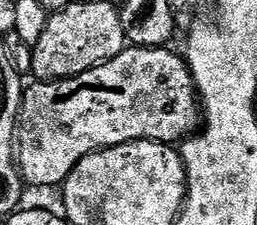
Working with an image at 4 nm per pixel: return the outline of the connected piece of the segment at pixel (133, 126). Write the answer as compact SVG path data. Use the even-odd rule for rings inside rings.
M128 46L121 54L117 54L104 64L97 65L93 70L89 70L80 76L74 76L68 80L48 80L46 82L35 82L24 91L23 105L19 108L19 123L17 125L17 163L19 171L28 185L36 184L39 188L51 188L62 185L69 173L85 158L94 152L100 152L102 148L112 148L128 144L134 140L155 140L159 144L174 145L184 138L190 137L201 124L201 96L197 91L194 77L191 76L191 69L187 66L187 61L182 55L170 52L170 47L161 48L136 48Z

